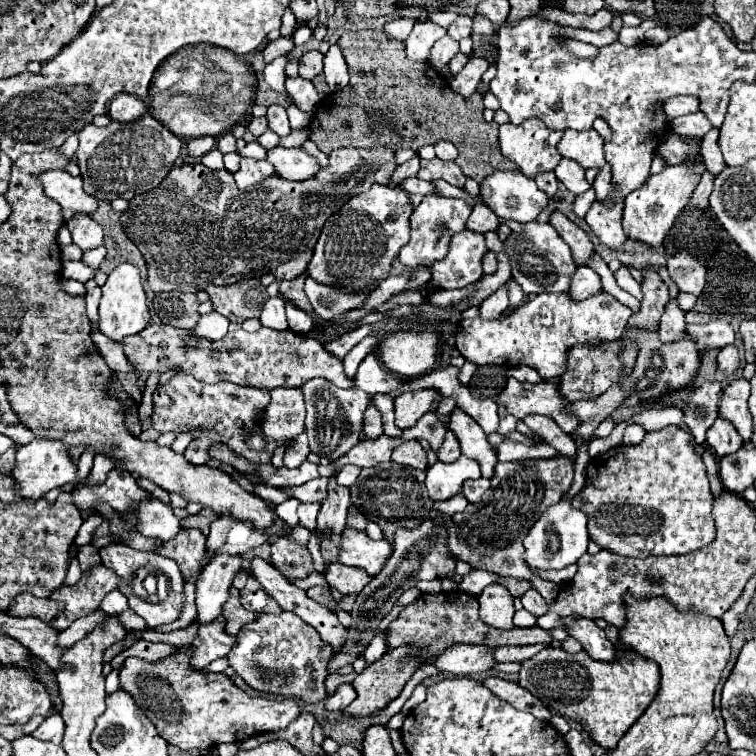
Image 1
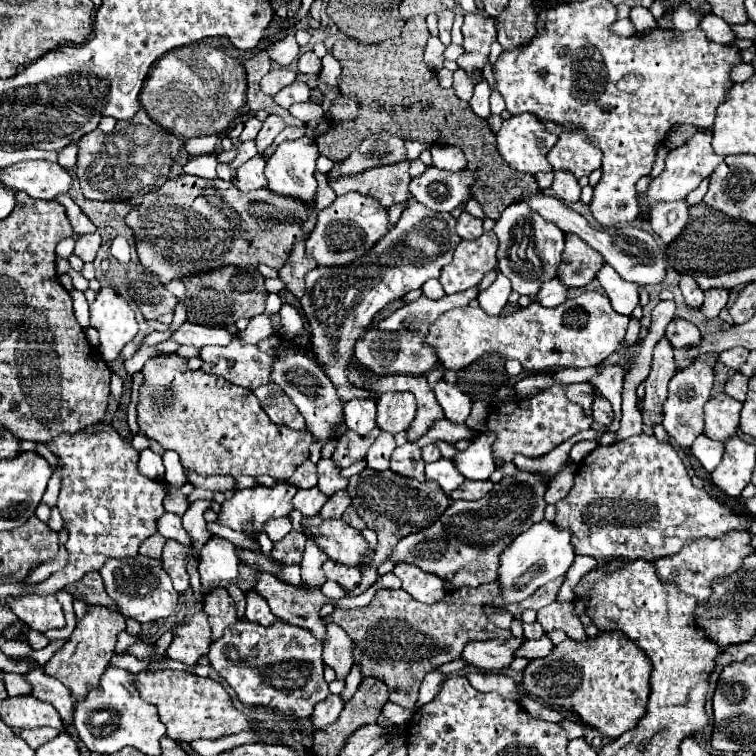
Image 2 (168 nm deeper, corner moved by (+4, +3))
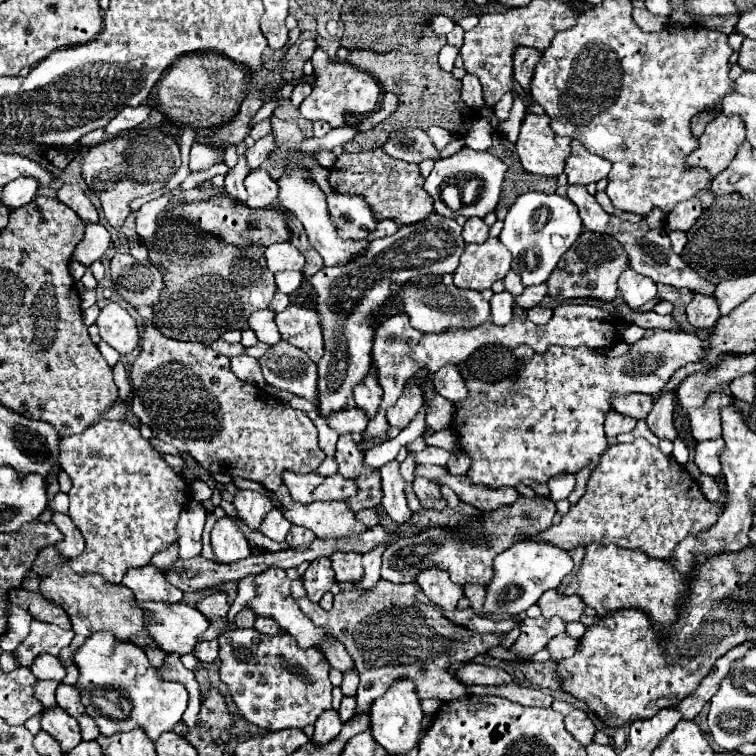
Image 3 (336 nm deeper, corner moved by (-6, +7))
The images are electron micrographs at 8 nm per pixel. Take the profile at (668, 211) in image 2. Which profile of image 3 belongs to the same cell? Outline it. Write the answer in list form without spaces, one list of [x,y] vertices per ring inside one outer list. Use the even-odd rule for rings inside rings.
[[[670,231],[668,237],[672,241],[672,251],[680,255],[682,249],[684,249],[684,245],[686,245],[686,233],[682,233],[682,231]]]

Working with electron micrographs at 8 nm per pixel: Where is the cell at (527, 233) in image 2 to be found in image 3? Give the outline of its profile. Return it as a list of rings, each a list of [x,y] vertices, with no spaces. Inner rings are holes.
[[[522,193],[510,207],[500,241],[512,253],[512,269],[520,273],[524,285],[538,285],[548,279],[560,257],[570,249],[582,231],[578,207],[560,195],[548,193]]]

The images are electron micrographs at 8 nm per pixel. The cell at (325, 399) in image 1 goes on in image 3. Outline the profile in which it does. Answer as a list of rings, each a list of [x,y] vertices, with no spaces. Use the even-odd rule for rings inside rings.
[[[280,339],[260,357],[260,367],[268,385],[316,401],[318,367],[292,343]]]

